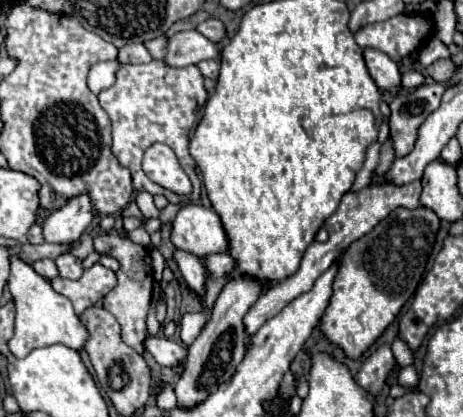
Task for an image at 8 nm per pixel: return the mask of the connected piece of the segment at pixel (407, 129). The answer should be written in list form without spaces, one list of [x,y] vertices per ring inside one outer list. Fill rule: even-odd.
[[[424,83],[414,91],[402,91],[392,99],[392,115],[388,123],[396,157],[404,157],[414,149],[420,125],[426,121],[430,113],[434,113],[440,107],[442,95],[442,83]]]

